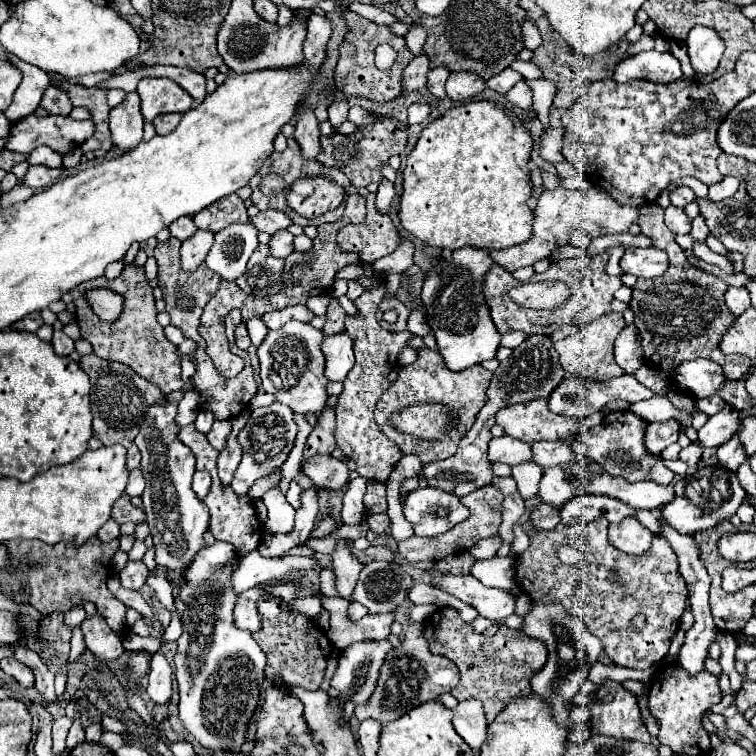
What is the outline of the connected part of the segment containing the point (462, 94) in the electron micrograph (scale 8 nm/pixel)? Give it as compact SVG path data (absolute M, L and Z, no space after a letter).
M453 71L445 83L445 89L453 101L465 101L485 89L485 79L469 71Z

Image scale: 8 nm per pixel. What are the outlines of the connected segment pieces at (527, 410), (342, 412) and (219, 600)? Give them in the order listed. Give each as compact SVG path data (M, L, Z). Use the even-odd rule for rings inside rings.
M545 399L509 405L497 411L497 423L507 435L519 441L541 441L541 439L565 439L573 437L579 429L577 419L565 419L547 409Z
M379 279L379 283L375 287L365 289L365 293L353 301L359 315L355 315L355 317L347 315L347 319L345 319L345 329L353 339L355 365L345 379L343 393L339 395L339 401L337 401L337 407L335 407L337 449L341 449L345 455L349 455L357 463L357 473L361 477L377 481L377 483L389 481L393 467L399 463L399 459L403 455L401 455L399 447L379 431L379 427L373 419L373 409L375 409L375 403L381 397L381 393L391 385L389 373L391 373L391 367L397 361L397 353L403 347L407 347L409 339L413 337L409 331L389 333L389 331L379 327L375 313L377 313L379 303L385 299L385 293L387 293L387 281Z
M215 541L201 549L189 565L185 573L187 585L179 591L185 611L181 615L183 635L177 641L179 647L175 653L181 695L179 719L203 747L221 755L227 751L239 753L247 741L247 727L259 707L259 689L265 681L265 653L249 631L233 625L233 605L237 597L229 589L231 571L215 571L219 565L235 561L233 557L233 545Z

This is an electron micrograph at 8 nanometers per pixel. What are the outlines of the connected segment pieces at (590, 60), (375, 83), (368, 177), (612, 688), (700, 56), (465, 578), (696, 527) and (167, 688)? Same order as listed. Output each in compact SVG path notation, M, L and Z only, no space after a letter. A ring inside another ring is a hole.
M545 17L537 19L537 29L539 29L541 37L543 37L543 43L541 43L541 47L537 47L537 49L533 51L531 63L535 63L535 65L543 71L543 77L545 77L545 79L549 79L549 81L553 81L553 83L557 85L557 93L555 93L553 105L555 105L555 107L563 107L563 109L571 107L581 95L585 95L587 89L589 89L589 85L591 85L593 81L611 77L611 75L615 73L617 63L621 63L621 61L625 59L625 53L627 53L627 49L629 49L629 45L631 45L627 39L623 39L623 41L619 43L619 47L613 47L613 49L603 51L603 53L593 55L593 57L581 57L581 55L577 55L577 53L573 53L573 51L569 49L569 45L559 37L557 31L553 31L553 27L549 25L549 21L547 21Z
M349 9L343 11L345 15L345 23L347 23L347 37L345 43L339 47L339 63L335 67L335 89L339 93L343 93L345 97L361 97L361 99L371 99L375 103L387 103L393 101L395 97L401 95L401 77L403 77L403 69L411 63L413 53L407 49L405 39L397 37L395 33L391 33L391 29L387 25L377 25L357 13L351 13ZM387 43L397 51L397 63L391 67L391 71L379 71L375 67L375 57L373 51L377 45Z
M385 119L377 121L375 125L361 127L355 135L341 135L331 133L329 137L321 137L321 153L317 155L317 161L327 167L341 169L353 187L367 187L371 181L381 181L381 167L387 163L391 155L403 153L407 143L407 127L399 121Z
M585 679L581 683L579 693L573 697L573 705L583 705L591 711L591 733L593 735L611 735L611 737L619 737L619 739L635 739L635 741L643 741L649 743L651 735L645 729L643 721L641 721L641 713L639 713L639 705L637 705L637 697L627 691L621 683L613 681L613 679L605 679L603 683L593 683L591 679Z
M693 27L685 39L691 65L699 73L713 73L725 51L725 41L711 27Z
M431 571L429 577L431 577L433 587L475 607L479 615L491 621L501 621L515 613L515 595L511 591L497 589L497 587L485 587L479 579L471 575Z
M717 465L697 471L697 487L695 487L695 477L689 477L689 481L679 479L675 483L673 501L665 503L665 507L659 507L659 517L665 523L669 523L675 531L681 531L681 535L693 535L701 529L709 529L725 519L731 519L739 509L739 505L743 503L743 499L745 499L745 489L739 485L737 475L723 467L719 469ZM697 493L705 493L705 497L697 499Z
M157 651L151 655L151 671L149 671L149 685L147 685L147 695L155 703L165 703L171 697L171 665L167 657Z

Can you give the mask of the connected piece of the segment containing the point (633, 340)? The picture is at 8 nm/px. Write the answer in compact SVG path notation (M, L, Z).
M635 323L627 325L617 341L615 341L615 361L625 369L625 373L633 373L643 365L641 355L641 339L637 339L637 327Z

